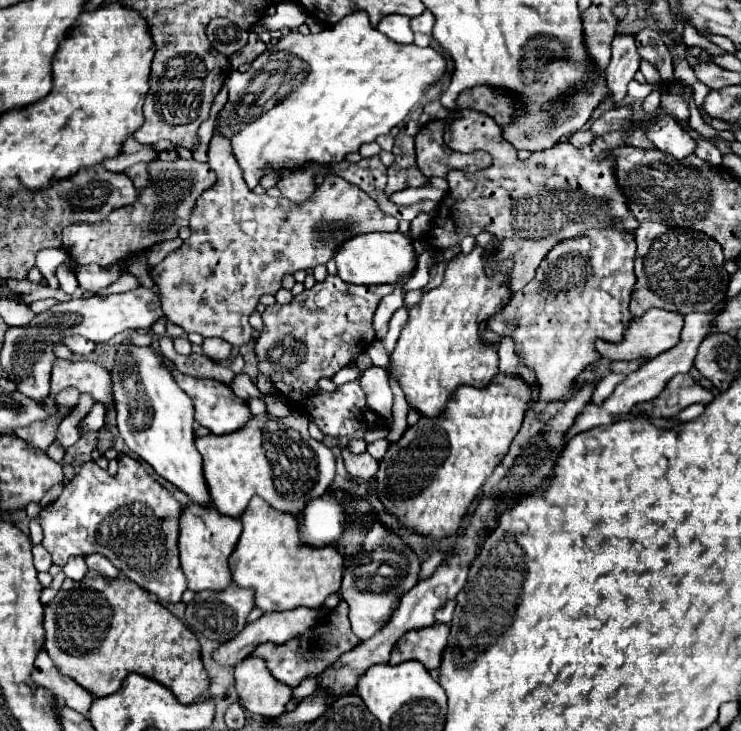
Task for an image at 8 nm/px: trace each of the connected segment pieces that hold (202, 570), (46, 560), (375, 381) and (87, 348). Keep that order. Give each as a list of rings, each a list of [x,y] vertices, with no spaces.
[[[189,503],[179,515],[179,561],[187,577],[187,587],[191,591],[215,589],[221,591],[231,585],[231,573],[227,569],[227,559],[235,549],[241,535],[241,521],[233,517],[219,515],[209,505]]]
[[[41,543],[33,547],[33,559],[35,559],[35,569],[37,571],[49,571],[49,567],[51,567],[51,555],[47,553],[47,549],[43,549]]]
[[[371,367],[361,375],[359,385],[363,387],[363,391],[367,395],[367,405],[371,405],[371,409],[375,409],[375,413],[379,413],[379,419],[383,421],[385,427],[391,427],[391,423],[393,423],[393,415],[391,415],[393,393],[389,387],[387,371],[381,367]]]
[[[67,337],[65,339],[65,345],[79,357],[87,357],[93,349],[95,349],[95,343],[83,339],[83,337]]]

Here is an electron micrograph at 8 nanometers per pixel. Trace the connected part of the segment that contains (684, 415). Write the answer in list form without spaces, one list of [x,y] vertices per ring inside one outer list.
[[[691,405],[691,407],[687,407],[687,409],[683,409],[677,417],[675,417],[675,421],[679,421],[679,423],[685,423],[685,421],[693,421],[693,419],[697,419],[701,413],[703,413],[703,405]]]

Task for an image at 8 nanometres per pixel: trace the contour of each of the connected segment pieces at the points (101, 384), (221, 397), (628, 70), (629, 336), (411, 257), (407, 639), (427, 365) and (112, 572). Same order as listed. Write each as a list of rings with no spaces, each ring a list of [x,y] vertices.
[[[57,359],[51,371],[51,393],[57,393],[65,387],[77,387],[81,393],[91,393],[94,403],[101,402],[105,407],[111,405],[113,401],[113,388],[111,375],[109,371],[105,371],[103,367],[91,363],[91,361],[65,361],[65,359]]]
[[[173,369],[173,377],[177,381],[177,385],[189,395],[193,397],[193,403],[197,403],[197,423],[211,429],[211,433],[215,435],[227,435],[227,433],[233,433],[233,431],[239,431],[241,427],[245,427],[251,419],[253,419],[253,413],[251,409],[247,407],[247,403],[239,397],[235,397],[235,393],[221,381],[215,381],[215,379],[195,379],[195,377],[189,377],[189,375],[183,375],[179,373],[177,369]]]
[[[617,35],[613,39],[611,63],[605,69],[605,81],[611,91],[611,101],[619,105],[627,95],[627,83],[639,69],[639,53],[635,49],[635,39],[631,35]]]
[[[649,309],[643,317],[637,317],[631,321],[629,329],[625,331],[625,337],[621,343],[617,345],[611,345],[611,343],[603,343],[603,341],[597,341],[597,351],[609,359],[609,361],[631,361],[635,357],[657,357],[659,353],[675,347],[679,343],[679,335],[681,335],[681,329],[683,329],[683,319],[685,315],[681,313],[671,313],[671,311],[665,311],[665,309]]]
[[[361,233],[345,241],[335,251],[337,275],[353,285],[381,285],[381,283],[397,283],[399,279],[407,279],[415,269],[415,251],[407,235],[401,233]]]
[[[435,623],[425,629],[415,629],[405,633],[391,651],[389,663],[403,663],[409,659],[421,661],[427,669],[439,669],[443,653],[449,643],[449,623]]]
[[[475,245],[469,255],[459,253],[447,265],[443,283],[423,293],[421,303],[409,309],[409,321],[391,353],[387,371],[397,379],[407,403],[423,417],[439,417],[457,387],[471,385],[485,389],[495,373],[499,373],[497,349],[493,345],[483,345],[477,331],[479,323],[497,313],[503,307],[503,299],[509,299],[509,289],[503,281],[509,267],[507,263],[497,263],[491,251],[489,261],[495,267],[495,277],[487,279],[483,255],[485,249]]]
[[[99,553],[87,555],[87,557],[85,557],[85,563],[87,563],[87,567],[89,567],[89,569],[93,569],[93,571],[101,573],[103,577],[115,579],[115,577],[119,575],[119,569],[117,569],[117,567],[115,567],[107,557],[103,557],[103,555],[99,555]]]

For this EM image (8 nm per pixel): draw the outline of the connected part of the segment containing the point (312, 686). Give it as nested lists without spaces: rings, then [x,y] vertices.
[[[319,675],[309,676],[305,678],[299,686],[293,689],[293,699],[301,701],[301,699],[312,695],[317,690],[318,683]]]

